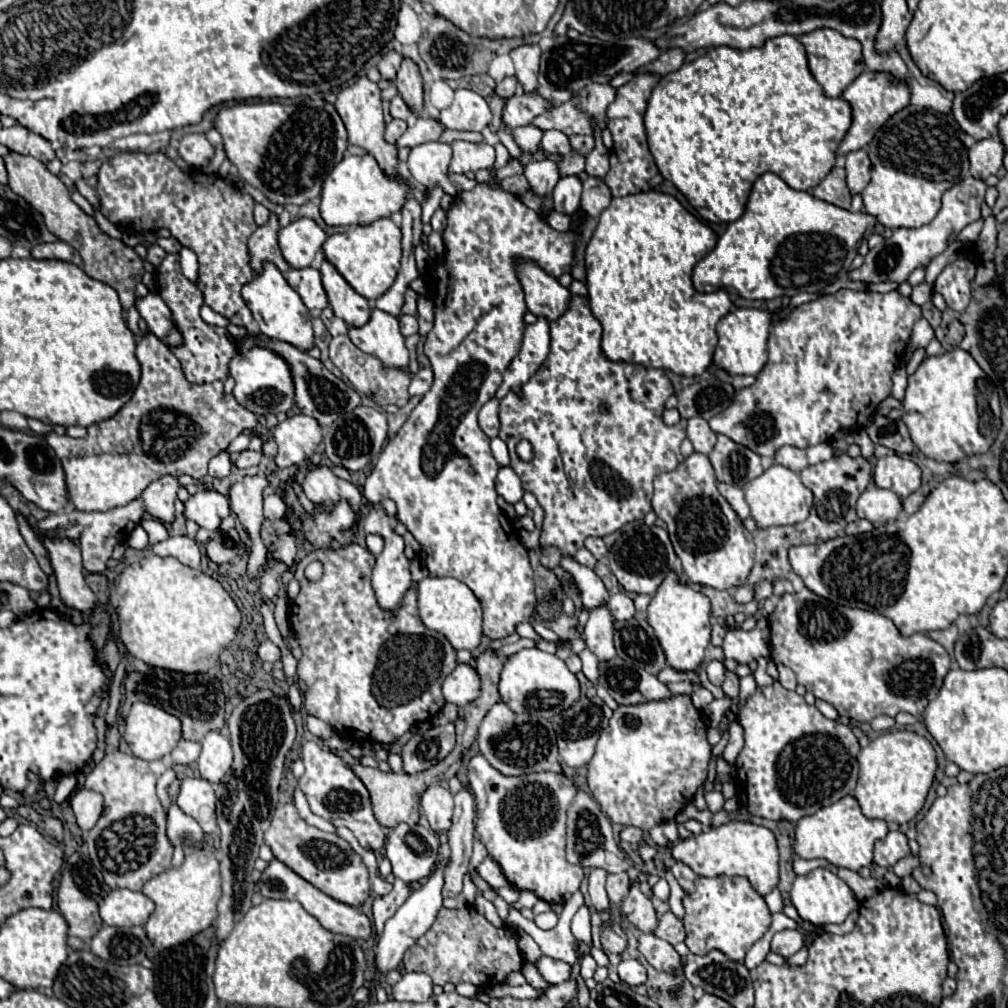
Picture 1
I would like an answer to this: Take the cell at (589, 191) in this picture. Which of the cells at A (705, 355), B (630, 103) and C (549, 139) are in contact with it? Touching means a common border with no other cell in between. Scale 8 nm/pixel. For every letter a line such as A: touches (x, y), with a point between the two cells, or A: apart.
A: touches (606, 208)
B: touches (608, 187)
C: apart

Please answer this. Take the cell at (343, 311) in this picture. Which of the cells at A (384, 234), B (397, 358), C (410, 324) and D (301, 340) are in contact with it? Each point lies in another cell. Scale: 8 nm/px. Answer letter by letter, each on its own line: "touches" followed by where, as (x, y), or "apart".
A: touches (346, 279)
B: touches (364, 324)
C: apart
D: apart

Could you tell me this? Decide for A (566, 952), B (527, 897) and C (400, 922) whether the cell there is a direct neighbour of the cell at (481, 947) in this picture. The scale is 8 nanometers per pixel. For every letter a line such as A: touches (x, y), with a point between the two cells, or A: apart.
A: touches (510, 928)
B: apart
C: touches (420, 937)

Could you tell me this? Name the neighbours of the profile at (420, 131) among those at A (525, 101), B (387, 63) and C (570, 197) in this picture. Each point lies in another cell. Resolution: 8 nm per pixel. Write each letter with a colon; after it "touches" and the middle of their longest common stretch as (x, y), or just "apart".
A: apart
B: apart
C: apart

